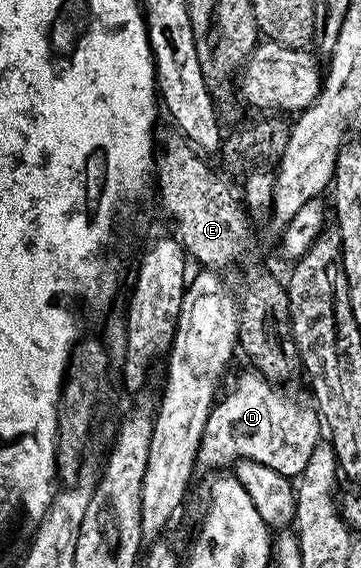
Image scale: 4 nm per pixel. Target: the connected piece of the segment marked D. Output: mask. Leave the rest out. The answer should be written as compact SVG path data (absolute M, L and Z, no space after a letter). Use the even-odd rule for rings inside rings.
M251 368L246 371L240 374L231 392L214 403L211 413L208 414L203 439L200 440L196 454L195 470L198 473L225 470L242 460L262 463L288 478L300 477L311 458L311 453L323 436L323 424L316 407L310 401L307 403L293 394L289 395L279 387L282 385L273 383L264 374Z

